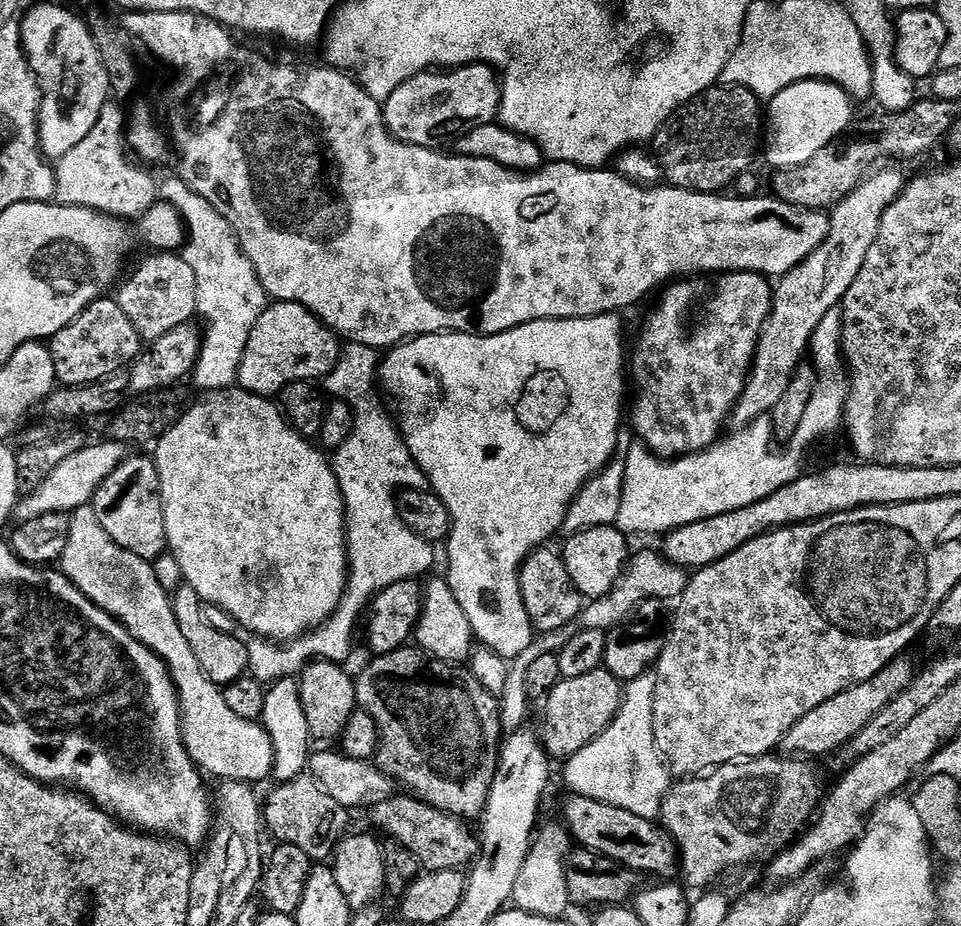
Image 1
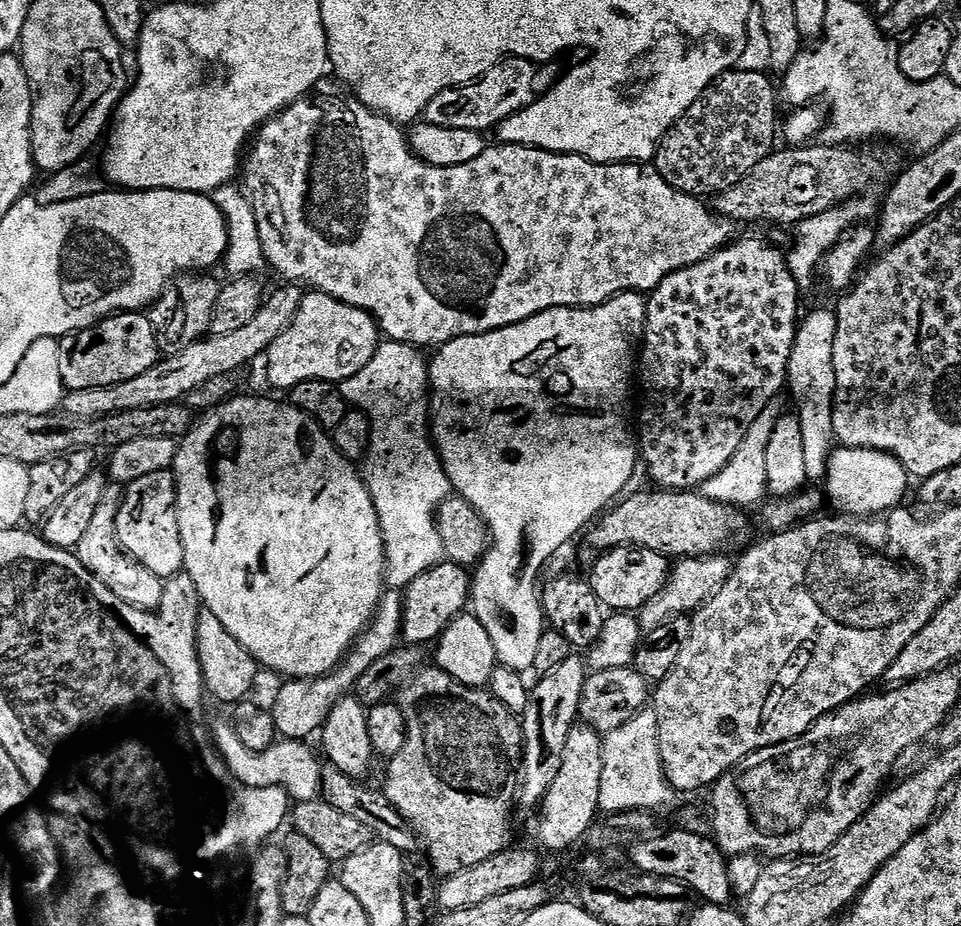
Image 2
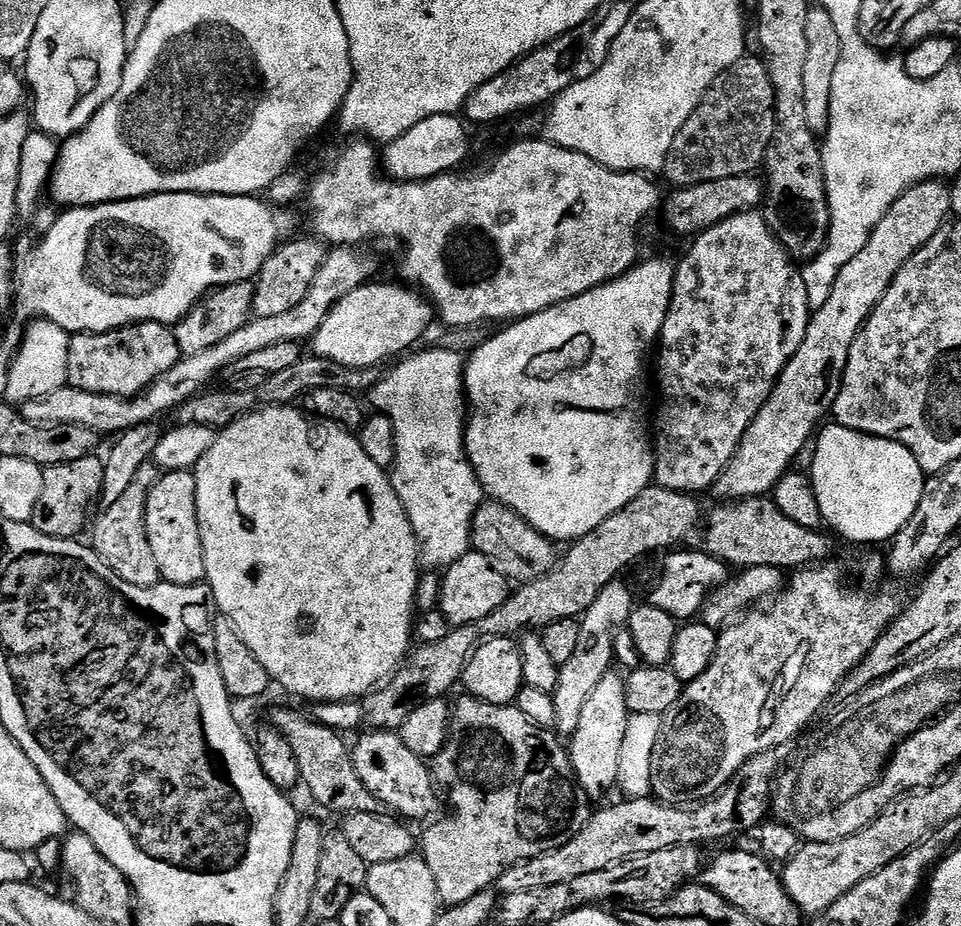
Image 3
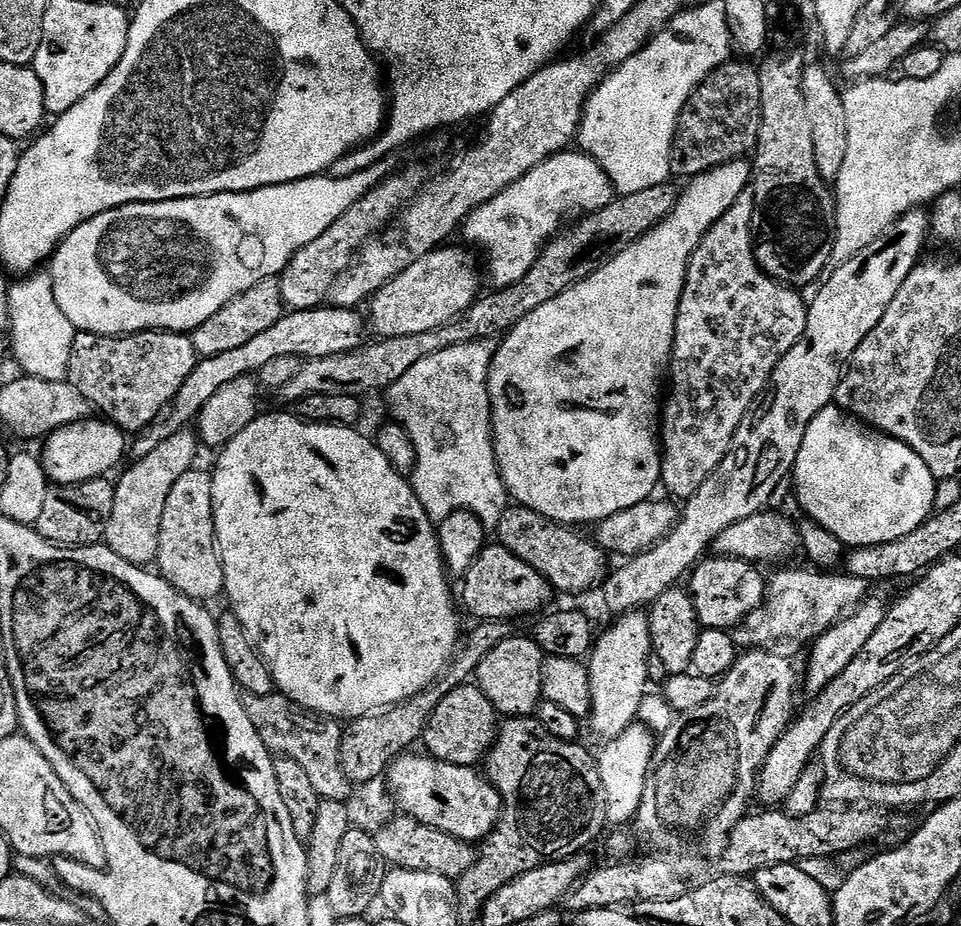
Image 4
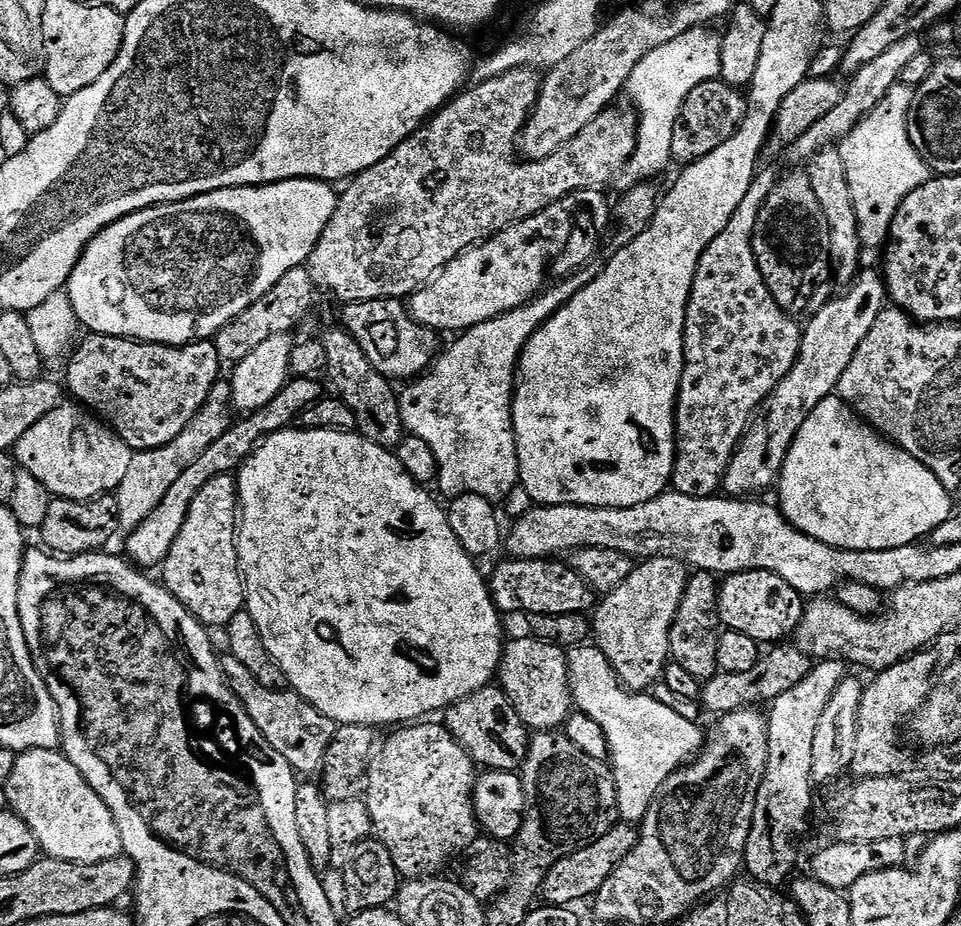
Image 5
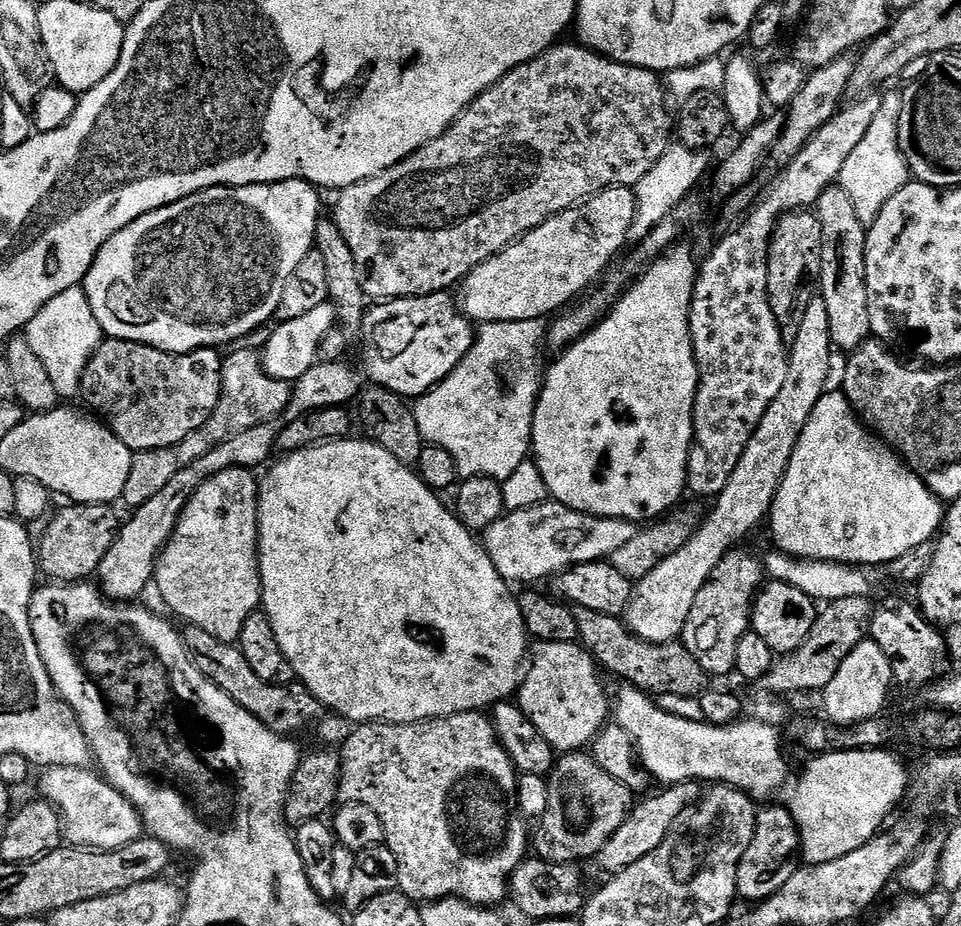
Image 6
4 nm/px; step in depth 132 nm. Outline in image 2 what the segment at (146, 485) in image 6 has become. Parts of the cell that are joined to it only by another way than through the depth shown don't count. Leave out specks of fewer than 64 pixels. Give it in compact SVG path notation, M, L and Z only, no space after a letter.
M110 490L102 498L102 506L98 506L97 513L94 514L90 527L82 537L78 549L78 555L84 565L91 570L92 575L99 578L118 598L122 598L128 604L133 604L136 608L145 610L159 609L162 598L164 597L165 581L159 576L155 576L146 566L142 566L138 561L132 559L123 548L120 541L116 538L116 519L120 513L121 493Z

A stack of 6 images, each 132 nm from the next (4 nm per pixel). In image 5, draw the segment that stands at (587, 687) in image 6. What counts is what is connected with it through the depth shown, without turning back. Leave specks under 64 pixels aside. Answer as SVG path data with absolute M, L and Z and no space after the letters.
M509 639L504 645L498 671L499 687L510 698L514 710L529 730L556 730L574 711L572 691L568 685L568 657L565 649L547 644L544 640Z

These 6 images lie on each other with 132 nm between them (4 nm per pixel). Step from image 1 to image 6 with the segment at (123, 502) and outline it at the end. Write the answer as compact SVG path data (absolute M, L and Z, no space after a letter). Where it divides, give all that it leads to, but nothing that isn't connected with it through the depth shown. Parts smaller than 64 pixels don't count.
M227 468L204 480L182 510L168 545L156 558L154 588L160 591L165 606L173 612L171 615L181 616L184 622L206 630L206 634L214 634L214 638L227 644L239 641L246 618L250 618L250 614L258 611L262 604L258 555L260 490L256 475L247 468Z

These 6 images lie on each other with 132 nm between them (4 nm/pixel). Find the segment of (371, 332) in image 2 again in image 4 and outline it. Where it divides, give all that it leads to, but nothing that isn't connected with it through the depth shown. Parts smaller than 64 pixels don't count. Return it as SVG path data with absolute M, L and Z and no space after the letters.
M441 246L435 252L426 254L426 258L418 258L418 262L414 262L414 266L407 268L402 274L398 274L393 280L389 280L386 286L382 286L376 295L370 301L372 307L372 322L370 318L370 328L377 333L377 337L383 338L386 336L401 336L402 334L422 334L422 330L434 330L434 326L442 326L446 322L450 322L458 314L462 314L462 310L466 310L473 304L474 301L481 295L482 289L480 284L476 281L476 272L472 269L472 264L468 261L468 256L460 248L448 248L449 246Z

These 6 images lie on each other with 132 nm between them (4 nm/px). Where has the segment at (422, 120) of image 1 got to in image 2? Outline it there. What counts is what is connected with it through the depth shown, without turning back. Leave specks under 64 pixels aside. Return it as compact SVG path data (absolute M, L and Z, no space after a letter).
M510 56L488 69L485 76L473 84L447 88L426 106L423 119L436 126L450 126L454 130L474 130L487 133L504 120L516 116L548 93L554 83L554 76L535 60L521 56Z

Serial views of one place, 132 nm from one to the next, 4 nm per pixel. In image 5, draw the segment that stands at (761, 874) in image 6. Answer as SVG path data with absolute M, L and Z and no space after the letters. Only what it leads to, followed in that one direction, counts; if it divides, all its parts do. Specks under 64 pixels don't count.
M824 658L813 663L812 668L798 682L798 686L786 690L777 700L771 701L767 709L768 718L768 757L766 758L766 774L762 774L762 782L758 786L758 798L754 802L754 818L752 819L752 829L750 838L746 842L744 851L743 867L748 868L748 872L753 881L765 886L780 886L784 879L787 881L793 875L796 868L796 839L800 836L800 831L808 824L808 815L812 812L812 789L814 783L811 776L813 765L813 739L817 731L817 723L821 720L821 715L825 713L826 706L830 703L830 698L834 697L834 692L846 677L845 661L839 658Z

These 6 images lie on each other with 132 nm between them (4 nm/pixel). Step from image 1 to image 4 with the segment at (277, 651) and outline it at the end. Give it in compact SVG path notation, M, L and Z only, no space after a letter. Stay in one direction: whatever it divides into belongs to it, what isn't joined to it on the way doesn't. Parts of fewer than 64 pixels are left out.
M479 340L478 342L470 342L462 346L450 346L450 350L442 350L438 354L430 354L430 358L422 358L422 362L416 363L415 366L410 366L410 370L406 370L406 374L402 374L402 378L398 378L398 382L394 382L386 389L388 408L392 411L391 419L395 423L400 424L406 430L406 434L410 434L410 442L414 442L416 465L412 473L410 473L411 486L416 492L418 502L422 502L426 514L433 522L450 518L450 514L455 512L470 512L484 525L485 529L494 530L500 525L500 518L504 513L504 509L509 507L510 497L506 486L502 482L502 474L496 464L496 451L492 445L492 407L490 406L490 394L488 393L488 371L492 365L496 349L497 345L492 340Z

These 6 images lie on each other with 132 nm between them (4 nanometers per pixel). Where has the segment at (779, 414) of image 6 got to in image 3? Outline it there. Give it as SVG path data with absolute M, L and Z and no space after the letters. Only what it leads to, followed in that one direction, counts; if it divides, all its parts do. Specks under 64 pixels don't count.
M609 670L594 686L594 694L586 698L586 707L582 710L582 719L578 721L578 730L570 738L570 755L576 771L576 781L585 796L595 798L604 796L616 788L618 778L618 757L622 755L622 738L626 738L629 711L626 706L625 677L616 670Z

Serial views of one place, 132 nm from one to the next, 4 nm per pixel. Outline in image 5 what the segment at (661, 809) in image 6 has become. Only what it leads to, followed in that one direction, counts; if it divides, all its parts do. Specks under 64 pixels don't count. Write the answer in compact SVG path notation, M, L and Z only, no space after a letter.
M617 822L595 840L581 844L579 848L565 854L546 874L542 889L543 903L548 906L572 906L575 900L595 897L596 892L602 890L602 882L614 874L622 858L626 858L626 854L630 854L639 841L640 833L633 825Z

